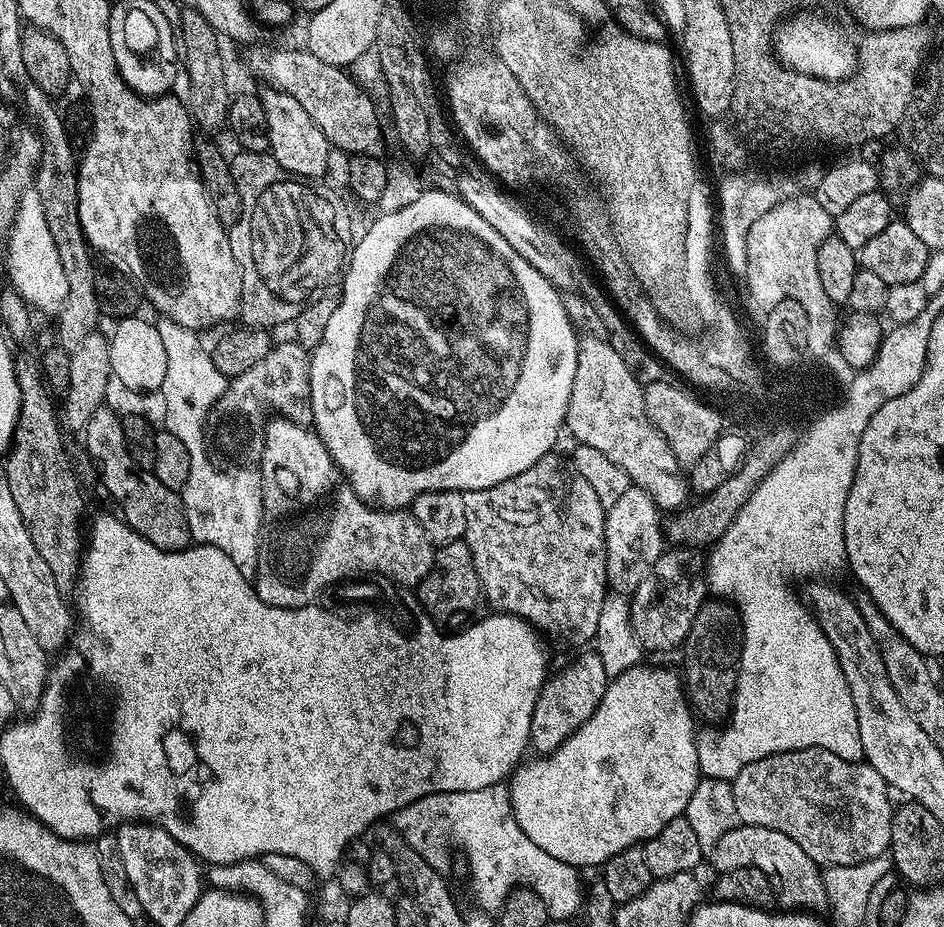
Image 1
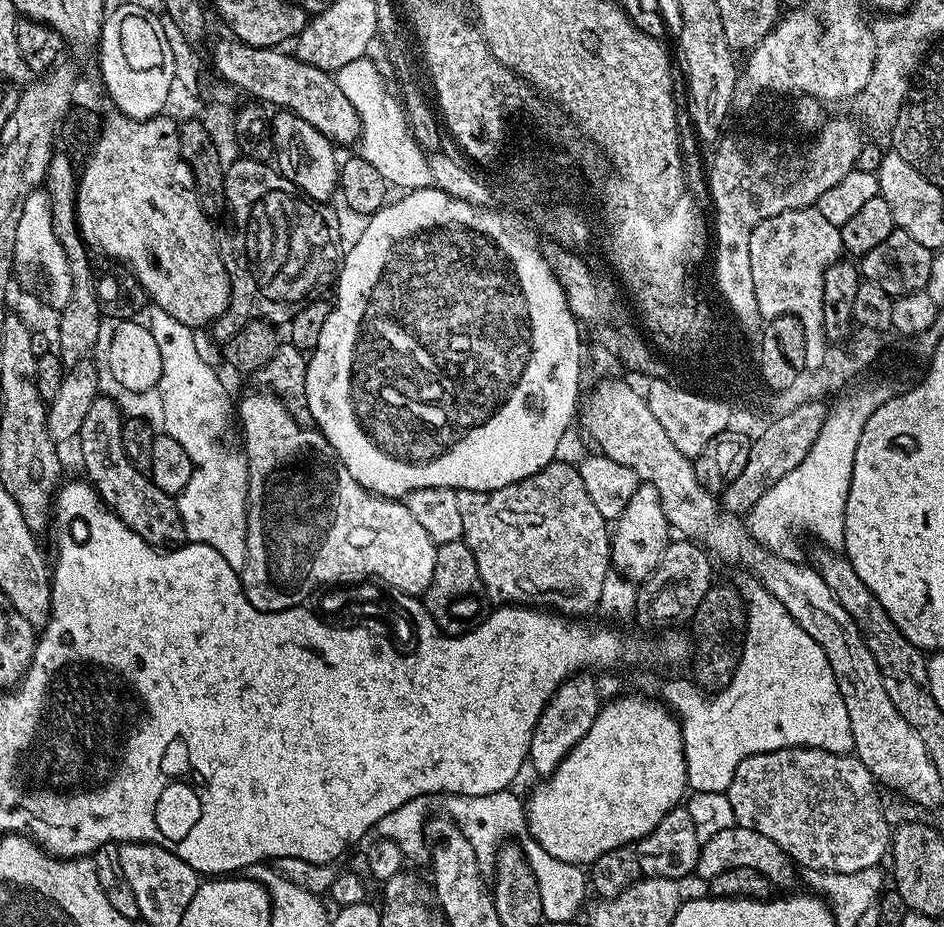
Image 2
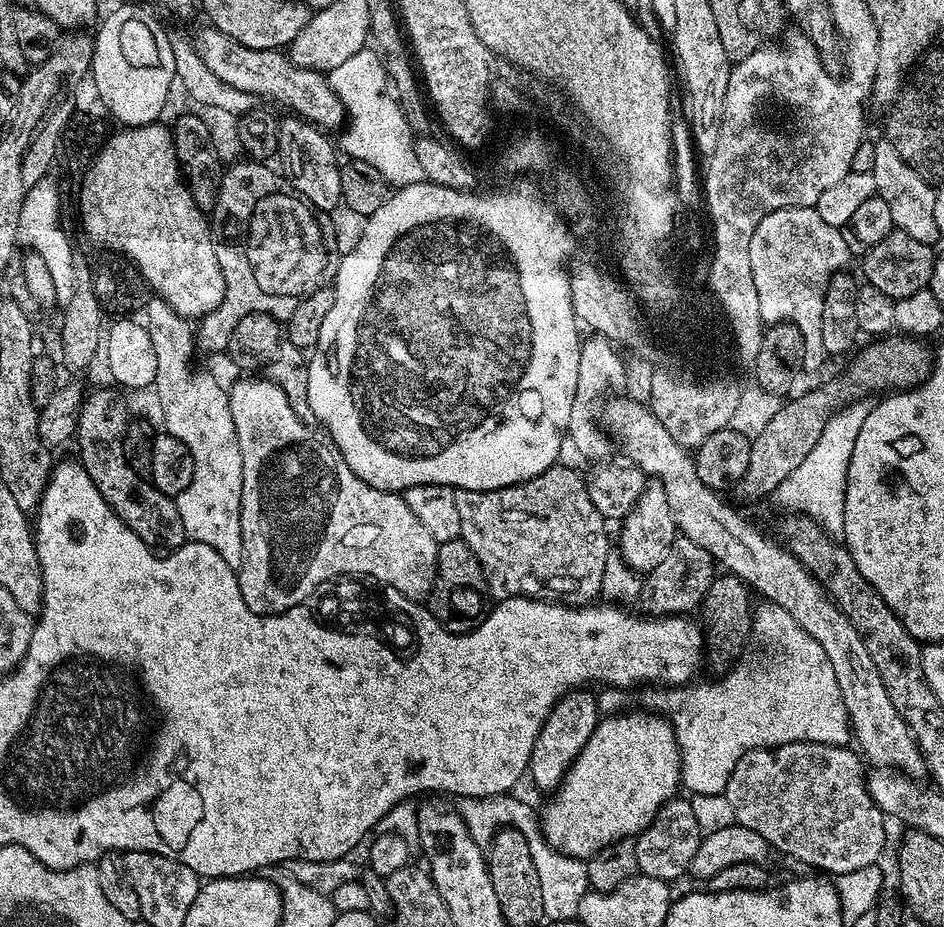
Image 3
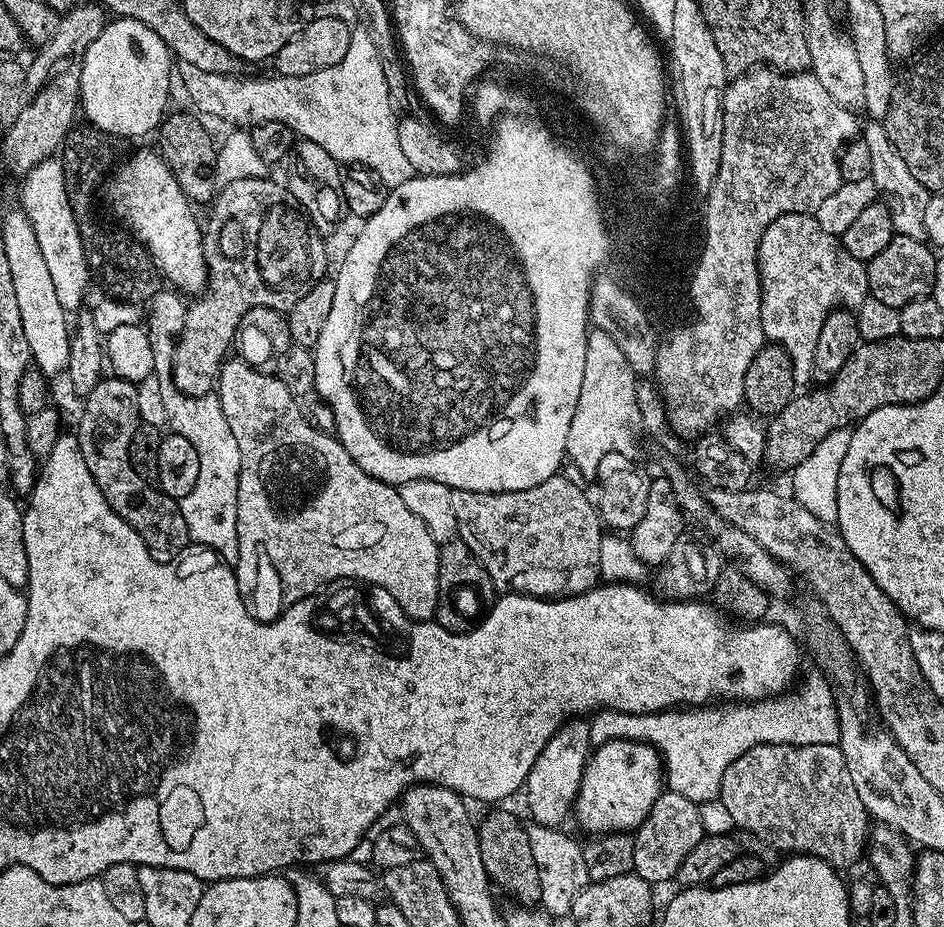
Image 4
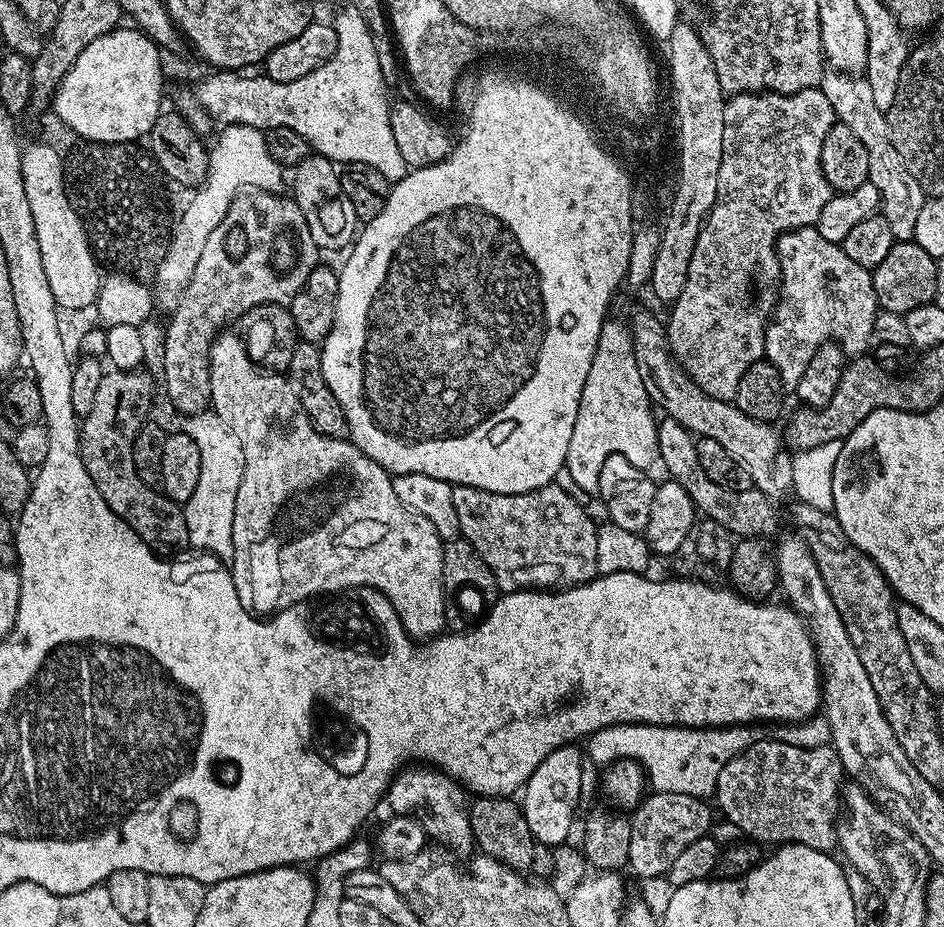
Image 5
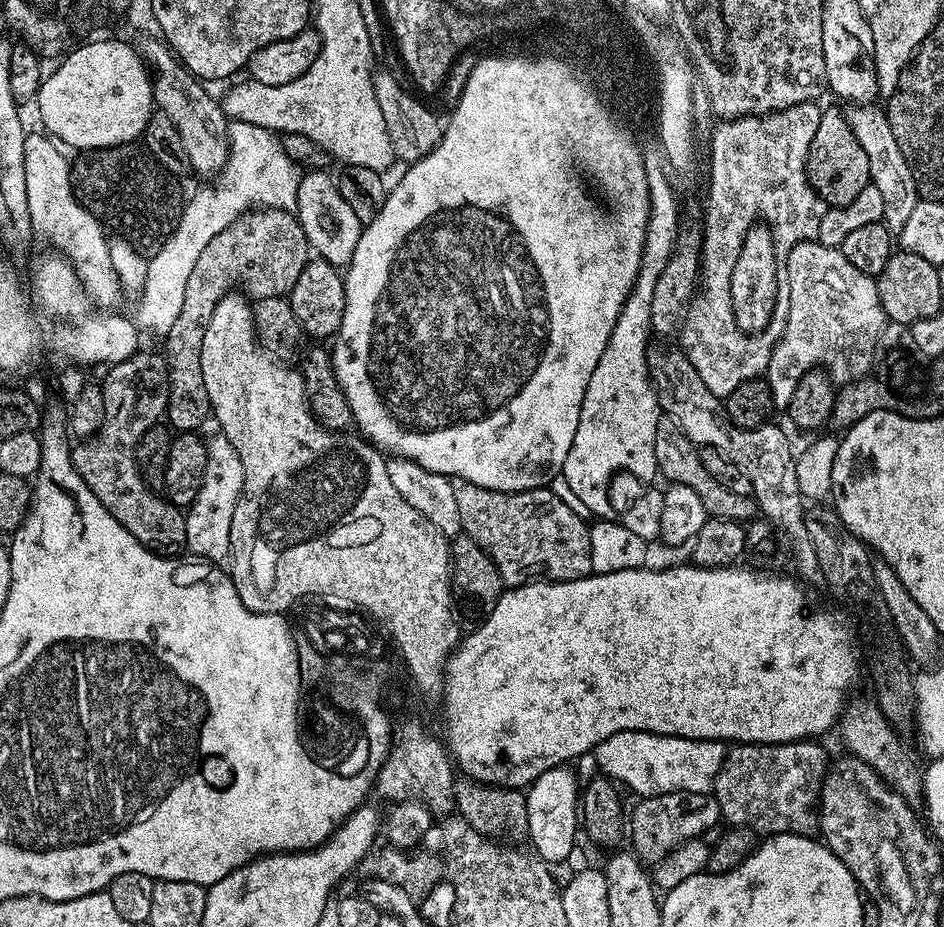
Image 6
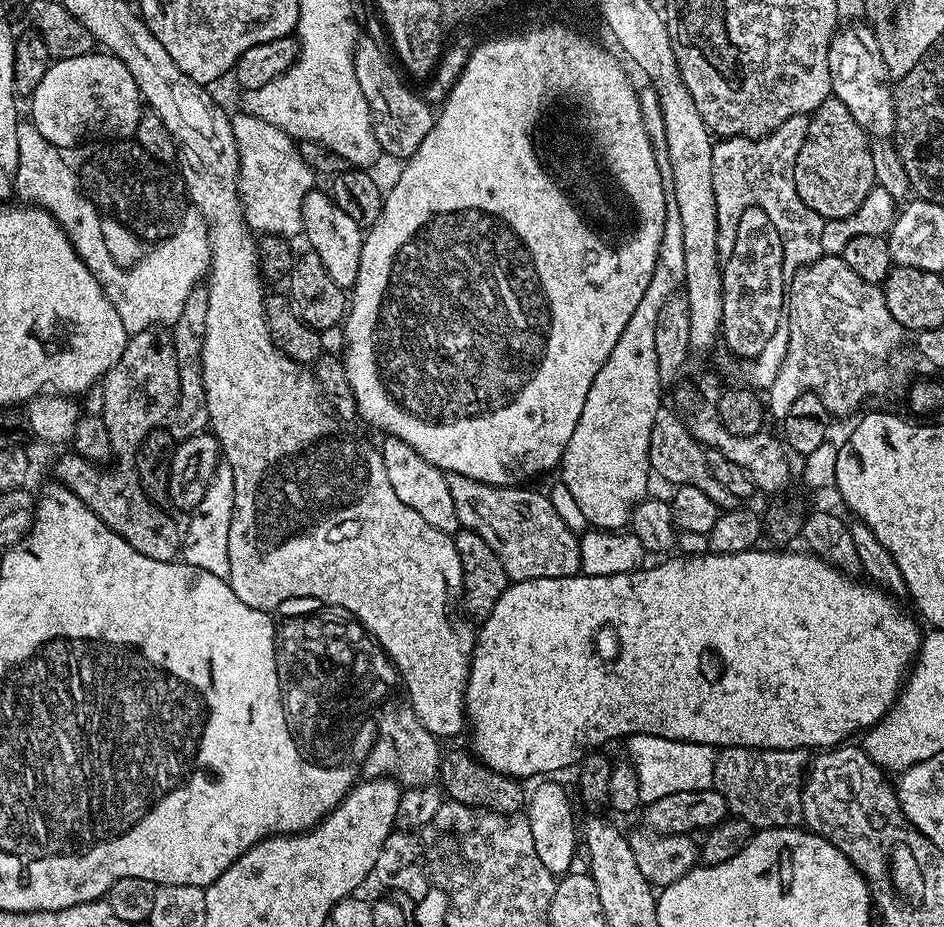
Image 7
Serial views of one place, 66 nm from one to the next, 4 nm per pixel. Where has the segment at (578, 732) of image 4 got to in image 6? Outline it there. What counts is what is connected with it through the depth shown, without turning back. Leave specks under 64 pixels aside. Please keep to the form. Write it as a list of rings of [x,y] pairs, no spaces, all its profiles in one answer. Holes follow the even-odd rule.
[[[561,766],[546,770],[526,789],[529,812],[527,839],[532,840],[531,851],[549,865],[555,866],[572,852],[578,832],[578,784],[571,767]]]

